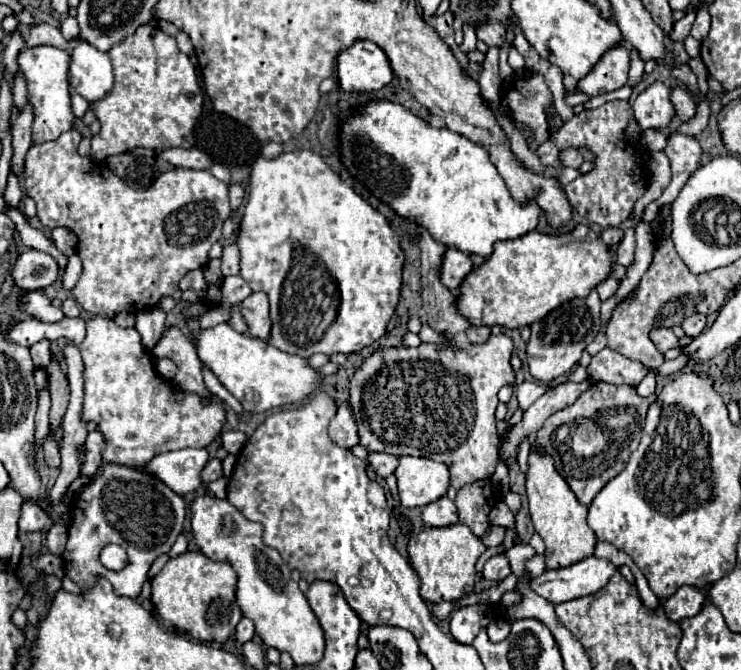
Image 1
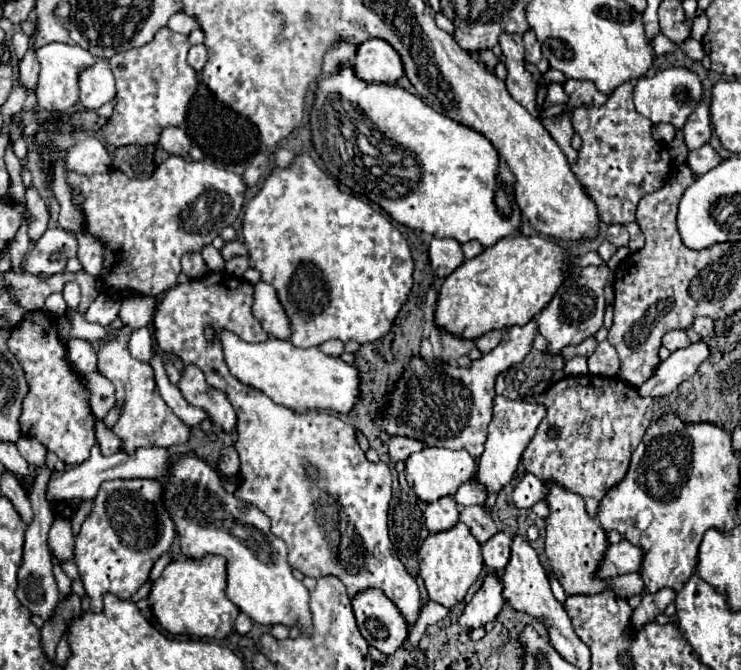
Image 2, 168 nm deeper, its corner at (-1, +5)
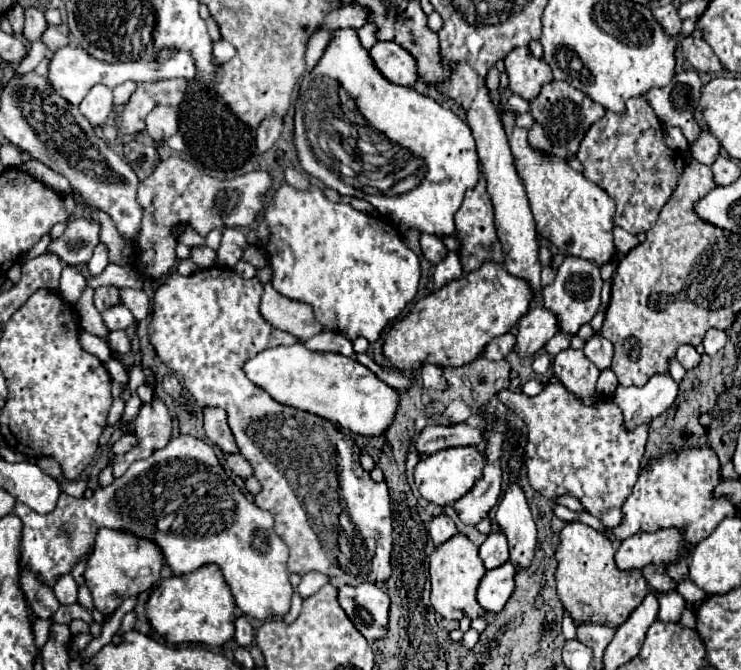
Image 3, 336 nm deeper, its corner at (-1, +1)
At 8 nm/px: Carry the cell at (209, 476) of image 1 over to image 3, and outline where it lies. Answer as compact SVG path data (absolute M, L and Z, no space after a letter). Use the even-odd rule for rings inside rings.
M229 454L229 456L227 456L227 464L229 464L229 468L231 468L237 476L241 476L243 480L247 480L247 478L253 476L251 464L249 464L241 454Z

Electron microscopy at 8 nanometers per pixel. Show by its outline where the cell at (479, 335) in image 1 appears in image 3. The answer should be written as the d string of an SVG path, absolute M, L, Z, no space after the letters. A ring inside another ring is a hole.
M511 332L503 334L503 336L497 336L489 342L489 346L485 348L483 356L489 358L489 360L503 360L515 346L515 336Z

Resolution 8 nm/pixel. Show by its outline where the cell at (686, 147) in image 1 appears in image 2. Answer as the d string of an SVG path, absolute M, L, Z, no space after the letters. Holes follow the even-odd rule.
M703 144L697 150L689 150L689 154L687 154L687 166L689 166L689 170L693 174L699 174L699 176L709 172L711 168L715 168L719 162L721 162L719 154L709 144Z

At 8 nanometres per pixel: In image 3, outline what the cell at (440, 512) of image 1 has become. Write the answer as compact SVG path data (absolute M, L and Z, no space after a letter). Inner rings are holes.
M439 514L437 518L431 520L431 526L429 526L429 534L431 534L431 540L435 546L441 546L443 542L447 542L449 538L453 538L457 534L457 528L455 528L455 522L445 516L445 514Z

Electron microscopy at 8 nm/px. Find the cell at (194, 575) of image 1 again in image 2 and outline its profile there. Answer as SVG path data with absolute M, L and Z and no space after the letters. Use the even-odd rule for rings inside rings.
M207 554L203 558L185 558L167 564L161 578L153 582L149 604L159 624L171 634L223 640L233 632L239 608L225 596L227 560Z

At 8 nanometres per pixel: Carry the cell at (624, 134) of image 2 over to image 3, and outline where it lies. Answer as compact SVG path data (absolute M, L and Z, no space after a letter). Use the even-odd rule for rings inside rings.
M631 98L627 102L627 112L625 114L615 114L607 112L601 120L597 120L589 132L585 134L577 160L583 164L583 176L591 182L595 182L599 188L603 188L617 204L615 212L615 224L625 228L631 234L641 234L647 232L659 216L659 210L667 204L669 196L673 194L673 188L677 186L677 180L683 172L685 160L681 158L679 152L671 150L663 142L663 126L657 120L657 114L649 104L645 104L645 98Z

